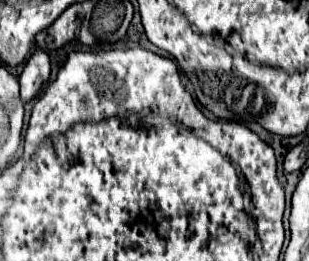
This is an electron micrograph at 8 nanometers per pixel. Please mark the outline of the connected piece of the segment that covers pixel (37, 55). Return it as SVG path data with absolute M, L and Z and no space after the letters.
M36 49L26 61L24 71L20 75L20 99L24 103L32 101L42 89L42 85L48 81L48 77L50 77L50 59L44 51Z

